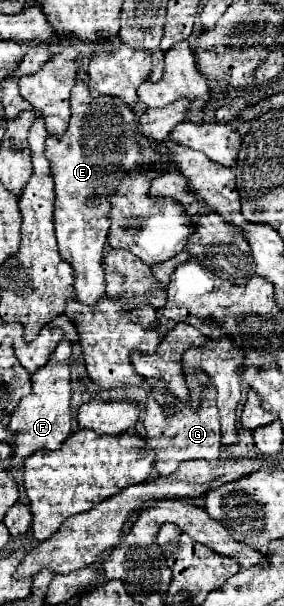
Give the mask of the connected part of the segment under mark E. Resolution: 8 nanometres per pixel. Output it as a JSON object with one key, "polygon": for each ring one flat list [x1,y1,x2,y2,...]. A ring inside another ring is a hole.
{"polygon":[[78,80,72,90,72,118,66,134,60,140,54,136,46,140,46,158,50,160,56,184,54,218,58,250,74,270,76,300,88,306,94,306,104,294,102,252,110,228,110,220,106,218,110,204,102,194,116,190,126,174,146,172,148,180,152,180,166,172,178,172,178,166,170,162,170,150,164,142,148,142,142,146,142,138,136,136,136,122,138,116,120,98,92,98,86,82],[94,192,100,194,92,200]]}

